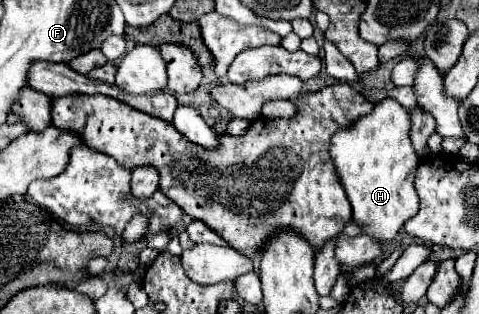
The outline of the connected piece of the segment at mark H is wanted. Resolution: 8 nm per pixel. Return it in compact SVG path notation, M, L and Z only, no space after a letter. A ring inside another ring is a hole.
M386 97L374 105L374 111L360 121L356 121L350 129L342 129L332 137L330 145L330 157L336 165L336 171L340 175L340 183L348 195L348 201L352 205L352 221L360 225L362 233L370 235L378 243L390 243L394 241L396 233L404 227L408 219L412 219L420 205L418 205L418 195L414 189L414 173L420 165L410 137L410 115L402 105L398 105L394 99Z

